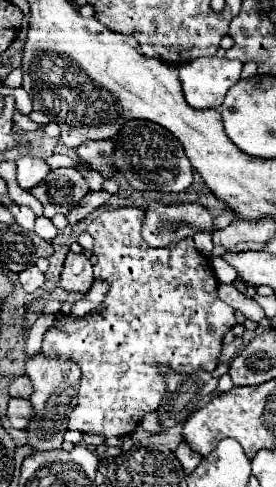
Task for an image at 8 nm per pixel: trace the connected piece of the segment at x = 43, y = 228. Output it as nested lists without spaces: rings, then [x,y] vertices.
[[[40,216],[40,218],[36,218],[36,234],[40,236],[40,238],[44,238],[44,240],[52,240],[54,236],[56,236],[56,226],[50,222],[50,218],[44,218],[44,216]]]

